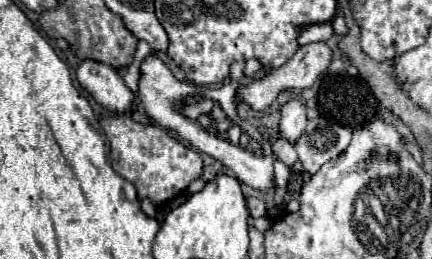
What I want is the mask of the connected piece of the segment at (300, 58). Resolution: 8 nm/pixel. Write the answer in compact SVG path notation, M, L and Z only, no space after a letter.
M314 42L314 44L306 44L306 46L300 46L298 52L286 62L282 64L280 68L274 68L270 70L264 78L260 80L252 80L250 84L244 84L244 86L238 86L236 88L236 94L240 98L242 104L250 106L254 112L264 112L282 92L288 92L288 90L304 90L304 88L310 88L314 84L314 80L328 68L330 64L330 58L332 58L332 52L330 48L324 44L324 42Z

